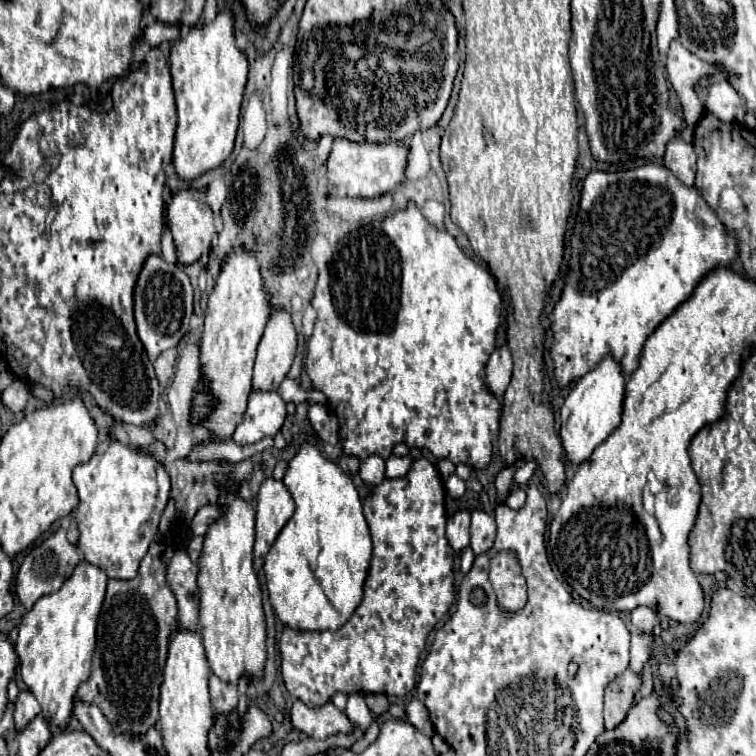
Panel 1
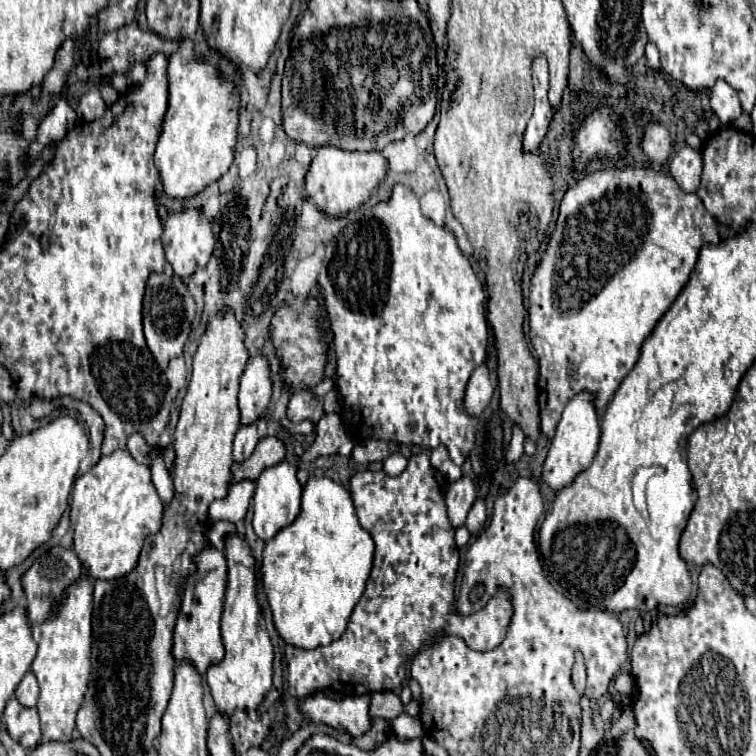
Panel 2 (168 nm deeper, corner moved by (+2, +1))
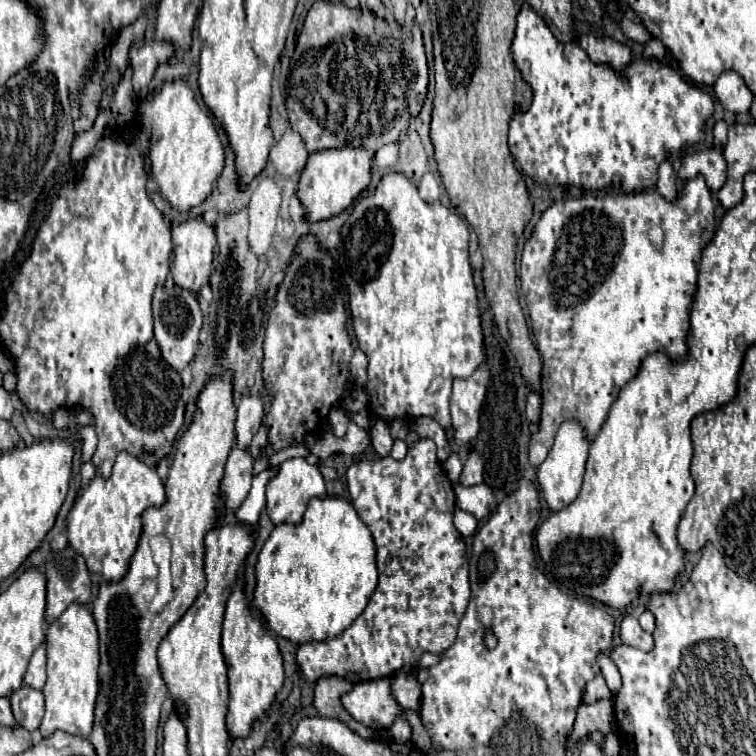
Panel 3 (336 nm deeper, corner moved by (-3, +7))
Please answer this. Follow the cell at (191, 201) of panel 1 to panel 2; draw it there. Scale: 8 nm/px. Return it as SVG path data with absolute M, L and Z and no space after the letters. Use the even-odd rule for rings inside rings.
M184 210L184 212L170 214L170 218L168 218L166 226L164 226L162 244L164 244L166 260L172 266L174 274L184 280L184 278L192 276L196 268L202 268L202 266L208 264L216 240L214 240L210 222L204 218L204 214L200 210Z

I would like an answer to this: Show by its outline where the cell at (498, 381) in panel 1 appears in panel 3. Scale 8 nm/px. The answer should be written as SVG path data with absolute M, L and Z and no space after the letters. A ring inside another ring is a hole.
M477 368L469 378L453 382L451 394L451 420L453 438L467 444L477 436L479 412L489 388L489 372Z

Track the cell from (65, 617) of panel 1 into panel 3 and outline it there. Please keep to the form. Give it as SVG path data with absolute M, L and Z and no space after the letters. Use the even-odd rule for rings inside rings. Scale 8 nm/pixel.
M71 604L47 630L45 636L45 646L47 646L47 684L43 688L45 694L45 716L39 726L43 736L51 736L55 730L75 734L81 738L87 738L93 726L93 708L95 708L95 698L99 692L97 684L97 668L99 668L99 636L97 636L97 626L93 620L93 614L87 610L83 604Z

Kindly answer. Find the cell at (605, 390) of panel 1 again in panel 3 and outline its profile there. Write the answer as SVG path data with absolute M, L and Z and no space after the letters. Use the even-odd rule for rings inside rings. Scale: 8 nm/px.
M565 420L559 426L559 432L555 436L555 444L553 444L551 452L547 454L545 462L539 466L539 472L537 472L539 486L541 486L545 500L553 512L571 504L575 500L575 496L579 494L581 484L583 484L587 456L589 456L589 440L585 436L585 428L581 428L579 420Z

